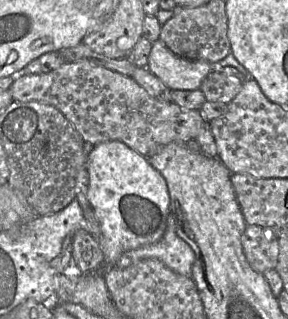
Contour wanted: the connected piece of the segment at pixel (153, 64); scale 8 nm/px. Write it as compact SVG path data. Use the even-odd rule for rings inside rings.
M161 39L152 43L148 70L171 90L195 90L212 71L212 65L202 60L188 60L171 52Z

